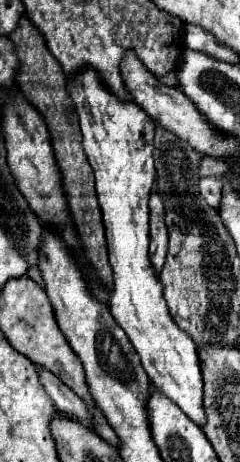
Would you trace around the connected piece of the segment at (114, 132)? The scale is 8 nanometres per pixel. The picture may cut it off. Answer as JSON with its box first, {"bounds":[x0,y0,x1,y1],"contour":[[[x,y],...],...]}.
{"bounds":[68,69,204,425],"contour":[[[86,69],[84,73],[76,75],[76,81],[68,81],[68,93],[74,101],[76,113],[80,117],[80,129],[84,137],[84,151],[88,155],[88,161],[96,175],[96,193],[104,215],[104,227],[106,227],[106,239],[108,239],[108,253],[110,253],[110,265],[114,271],[114,293],[110,299],[110,313],[116,319],[116,323],[126,331],[128,339],[132,341],[144,371],[148,373],[150,381],[158,391],[162,391],[168,399],[172,399],[196,425],[204,425],[204,405],[202,405],[202,375],[200,375],[200,361],[196,343],[172,321],[164,295],[162,285],[152,269],[150,257],[148,257],[148,199],[150,189],[154,181],[154,131],[156,121],[140,109],[136,103],[122,103],[112,95],[104,85],[100,83],[96,71]]]}

